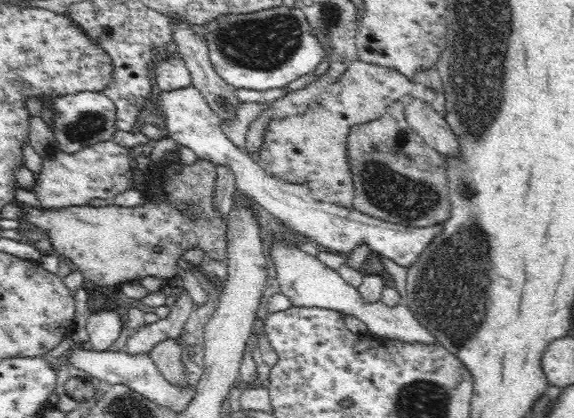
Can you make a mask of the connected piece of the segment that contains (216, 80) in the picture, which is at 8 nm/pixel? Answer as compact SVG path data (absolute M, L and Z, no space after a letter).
M172 18L174 44L172 51L180 57L190 71L191 84L198 89L205 98L207 105L215 112L215 115L223 122L230 122L236 116L237 104L239 103L232 86L216 72L208 56L208 47L205 43L205 37L198 37L191 31L187 20Z

